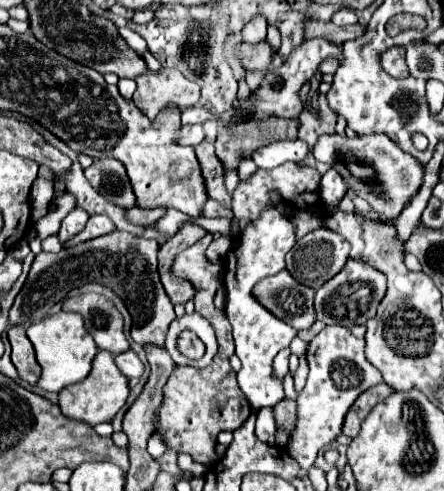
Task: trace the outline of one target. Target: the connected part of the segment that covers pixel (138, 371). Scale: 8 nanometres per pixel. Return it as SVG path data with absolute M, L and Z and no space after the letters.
M130 349L130 351L124 351L120 355L114 357L118 369L130 379L130 377L142 377L144 373L144 363L140 361L140 357Z

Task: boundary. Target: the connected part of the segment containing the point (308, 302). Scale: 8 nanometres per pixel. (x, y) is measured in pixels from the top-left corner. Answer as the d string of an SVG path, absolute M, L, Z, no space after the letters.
M284 269L274 277L262 279L258 287L252 289L258 303L272 311L278 319L284 319L294 329L308 329L314 321L314 289L300 285Z

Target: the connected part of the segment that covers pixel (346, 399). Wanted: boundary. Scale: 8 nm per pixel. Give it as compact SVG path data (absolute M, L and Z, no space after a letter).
M334 325L324 327L308 345L306 359L310 365L310 373L302 393L298 395L298 415L296 429L286 445L286 451L298 461L300 467L308 469L314 465L318 451L334 443L334 439L342 433L342 423L360 393L378 385L382 381L380 371L364 357L364 339L356 339L350 329Z

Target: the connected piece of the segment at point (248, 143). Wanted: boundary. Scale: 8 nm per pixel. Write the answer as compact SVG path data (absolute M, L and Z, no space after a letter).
M264 119L242 123L238 126L234 135L228 133L227 126L218 130L216 139L216 155L224 165L224 171L238 169L238 163L242 157L250 157L256 149L272 143L272 141L284 141L284 139L297 139L298 119Z

